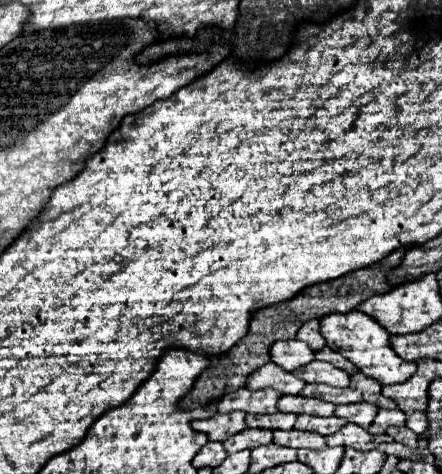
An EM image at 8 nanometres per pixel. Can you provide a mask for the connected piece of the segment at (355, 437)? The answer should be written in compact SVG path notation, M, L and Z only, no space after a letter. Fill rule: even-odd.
M347 424L339 432L327 436L327 446L349 446L353 450L365 452L365 450L375 450L381 442L389 442L391 438L387 434L383 436L373 436L365 432L361 426Z

